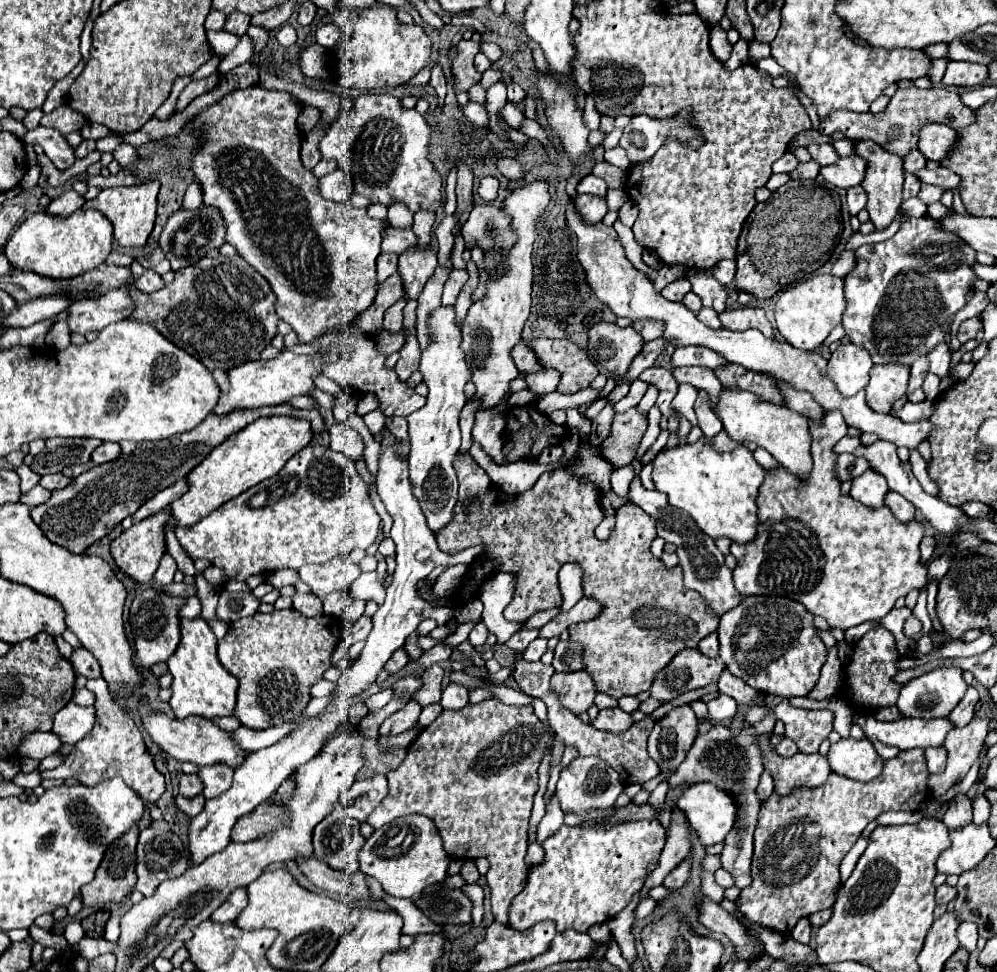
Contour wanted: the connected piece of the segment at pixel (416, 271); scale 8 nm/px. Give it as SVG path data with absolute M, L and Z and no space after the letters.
M412 247L400 255L398 273L400 273L402 285L404 285L404 297L408 301L418 299L426 281L432 277L436 265L438 265L438 261L436 261L434 249L420 251L420 249Z

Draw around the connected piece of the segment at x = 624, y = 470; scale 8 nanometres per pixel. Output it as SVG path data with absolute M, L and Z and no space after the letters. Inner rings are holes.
M628 463L626 467L620 467L612 473L612 491L620 497L624 497L628 493L628 487L634 479L634 465Z

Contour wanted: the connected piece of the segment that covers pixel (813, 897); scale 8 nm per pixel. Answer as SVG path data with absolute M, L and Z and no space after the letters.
M912 749L912 751L900 751L898 757L894 759L888 759L884 761L884 771L870 783L862 783L862 781L852 781L848 777L842 777L842 775L836 775L836 773L830 773L826 783L820 785L820 787L796 787L792 789L792 793L788 795L778 795L778 793L772 793L768 797L768 801L762 805L760 809L760 819L758 819L758 827L756 827L756 833L754 833L754 857L752 857L752 877L754 881L750 883L750 887L742 889L740 893L740 899L738 899L738 909L744 913L744 917L750 921L750 923L760 923L764 927L772 927L776 931L782 931L782 933L788 933L794 929L796 921L800 917L806 917L806 915L812 915L816 911L822 911L822 909L828 909L832 903L834 903L834 897L836 897L836 889L840 885L840 861L844 859L844 855L850 851L850 847L856 843L856 839L860 837L862 829L874 821L876 815L884 813L884 811L914 811L918 807L918 803L922 799L926 799L930 793L928 793L928 787L926 787L926 779L928 779L928 769L926 769L926 761L924 761L924 751L920 749Z

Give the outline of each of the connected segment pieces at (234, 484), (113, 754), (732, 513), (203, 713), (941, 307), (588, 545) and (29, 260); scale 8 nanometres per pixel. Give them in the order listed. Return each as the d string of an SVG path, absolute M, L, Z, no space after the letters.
M294 417L256 419L256 423L250 423L246 429L242 429L240 433L226 439L226 443L216 447L208 455L208 459L204 459L186 477L188 491L170 505L174 523L178 527L196 525L200 519L208 517L220 505L228 503L232 497L238 497L240 493L248 491L260 481L274 477L294 453L298 453L310 443L310 439L312 439L312 429L310 423L306 423L304 419L294 419Z
M90 679L86 687L96 695L96 715L98 721L94 729L74 745L72 753L66 757L66 761L56 769L42 771L42 779L68 779L74 777L82 785L96 785L110 777L122 777L128 787L132 787L144 801L158 801L162 793L166 791L164 777L156 771L152 757L146 751L146 745L142 741L142 735L134 721L112 701L112 695L108 691L108 683L104 679Z
M702 437L698 443L678 445L676 449L658 453L652 479L656 489L668 495L670 505L686 511L708 537L716 539L716 547L722 555L730 553L730 541L752 543L752 539L756 539L760 525L756 495L760 483L766 479L766 469L756 463L752 451L746 447L740 445L730 453L716 453L708 437Z
M202 617L180 619L180 645L166 663L168 671L174 677L170 687L170 707L178 719L184 719L188 715L198 715L204 719L232 715L236 705L238 679L232 673L228 673L218 661L218 639Z
M924 215L918 219L906 217L892 239L876 245L862 245L854 255L856 265L844 277L848 307L842 319L842 327L854 345L864 347L876 365L900 363L910 367L918 357L946 341L954 315L966 307L966 297L972 297L974 293L972 281L976 275L972 265L976 263L976 251L972 251L972 247L968 247L958 235L938 227L936 219Z
M456 453L454 467L460 481L460 497L456 503L454 519L448 523L448 527L442 527L436 533L438 547L444 553L454 555L466 547L482 545L482 555L476 557L474 563L470 563L462 579L460 591L456 593L458 597L456 601L464 603L466 599L462 591L480 587L482 579L488 579L492 573L510 571L516 575L518 585L516 585L512 601L504 609L504 617L506 621L522 623L538 611L562 605L562 593L558 587L558 571L564 563L578 563L584 569L584 577L582 577L584 597L596 599L602 605L602 611L598 617L590 621L570 625L568 633L570 633L570 641L576 641L582 645L584 669L592 675L592 681L596 683L598 691L604 691L616 699L620 699L622 695L638 695L640 691L648 691L654 675L670 663L672 655L676 655L682 649L696 647L700 639L704 639L706 635L718 629L718 619L708 615L700 593L690 591L682 585L682 567L678 565L678 567L666 569L660 559L652 557L650 543L656 537L656 523L648 513L644 513L634 503L628 501L618 509L614 531L610 533L606 541L600 541L594 535L594 529L602 521L600 493L592 485L580 483L568 471L544 473L538 477L534 487L524 491L522 495L514 495L514 497L498 495L494 501L486 503L486 495L494 491L492 481L486 475L486 471L472 459L472 455Z
M48 211L28 215L6 243L4 255L12 267L36 271L44 277L68 279L96 269L106 261L112 247L112 223L100 211L74 211L68 217L56 217Z

